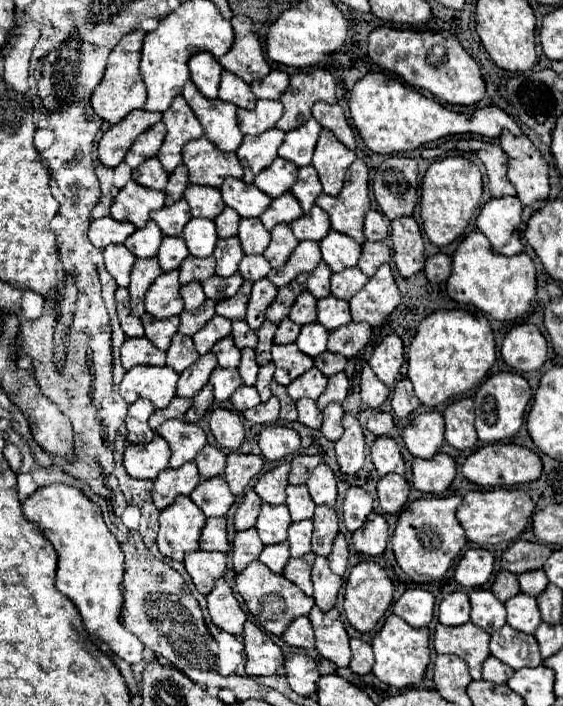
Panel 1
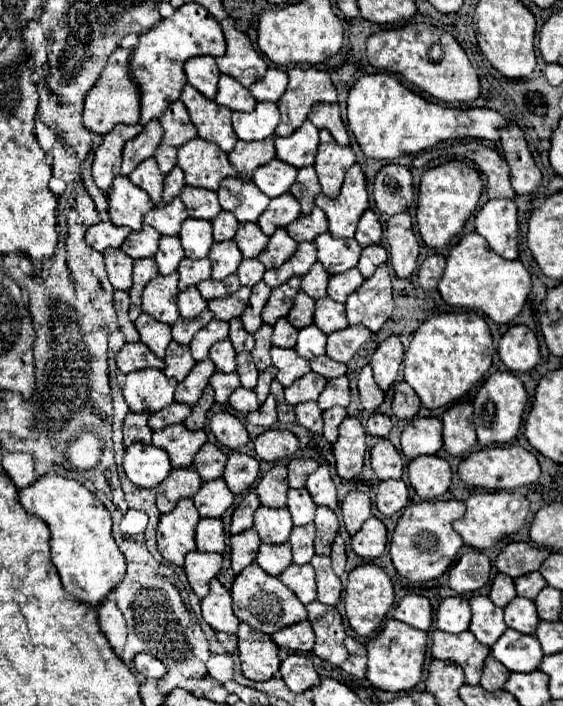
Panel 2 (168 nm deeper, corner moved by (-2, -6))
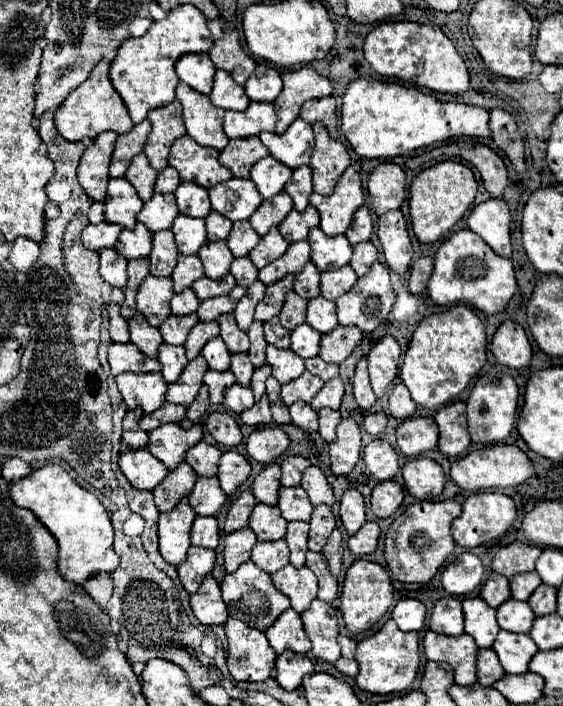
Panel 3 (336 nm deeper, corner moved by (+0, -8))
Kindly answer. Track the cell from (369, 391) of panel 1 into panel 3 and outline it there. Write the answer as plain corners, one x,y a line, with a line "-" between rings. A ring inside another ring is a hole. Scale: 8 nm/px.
360,359
356,365
356,375
354,375
354,397
358,401
358,405
362,409
370,409
376,403
376,395
370,387
370,379
368,379
368,365
366,359

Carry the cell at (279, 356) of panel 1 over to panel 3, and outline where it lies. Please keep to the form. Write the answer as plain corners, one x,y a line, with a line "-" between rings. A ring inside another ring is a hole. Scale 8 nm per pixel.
268,345
268,349
266,349
266,363
270,363
272,375
282,385
288,383
288,381
292,381
292,379
296,379
296,377
300,377
306,371
302,357
298,357
290,349
282,351
282,349
276,349
272,345

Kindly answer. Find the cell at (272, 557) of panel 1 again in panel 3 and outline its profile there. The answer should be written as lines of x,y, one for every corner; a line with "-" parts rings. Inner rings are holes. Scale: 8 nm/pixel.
278,539
272,543
256,543
252,549
252,561
270,575
290,563
288,555
290,553
284,539

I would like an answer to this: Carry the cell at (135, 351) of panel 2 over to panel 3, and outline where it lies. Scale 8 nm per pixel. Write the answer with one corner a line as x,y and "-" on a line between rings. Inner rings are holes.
112,343
108,349
108,361
112,375
120,373
150,373
150,371
160,371
162,365
158,359
146,357
134,343

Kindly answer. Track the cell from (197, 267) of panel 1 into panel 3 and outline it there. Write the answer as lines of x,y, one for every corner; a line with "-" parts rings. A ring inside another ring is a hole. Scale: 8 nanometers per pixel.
180,255
178,257
178,265
174,267
174,273
172,273
174,293
182,293
182,289
192,287
192,283
196,279
200,279
200,277
204,277
204,269
202,269
200,257
198,255
192,255
192,257

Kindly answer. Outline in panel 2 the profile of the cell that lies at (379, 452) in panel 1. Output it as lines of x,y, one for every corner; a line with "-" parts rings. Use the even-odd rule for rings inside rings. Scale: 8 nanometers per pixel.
380,439
372,451
372,469
378,475
378,479
400,479
402,477
402,457
396,451
396,447
388,439

